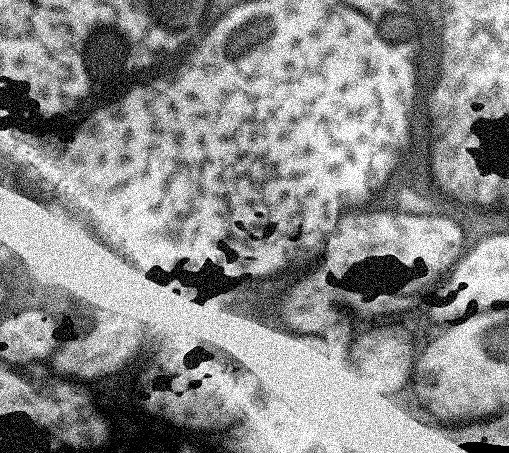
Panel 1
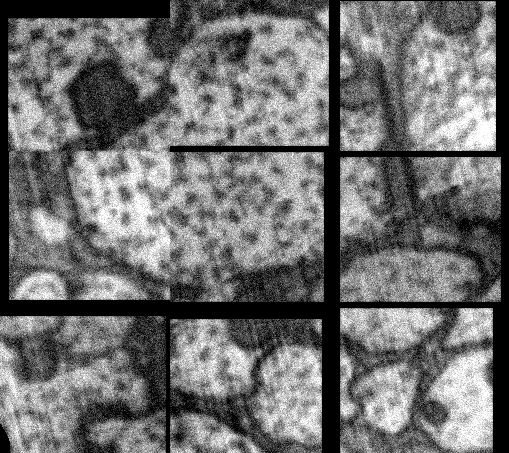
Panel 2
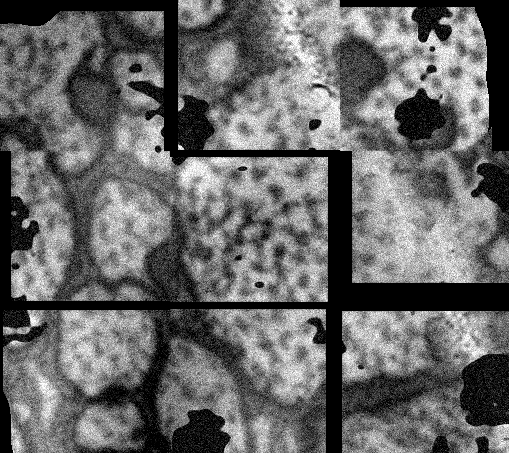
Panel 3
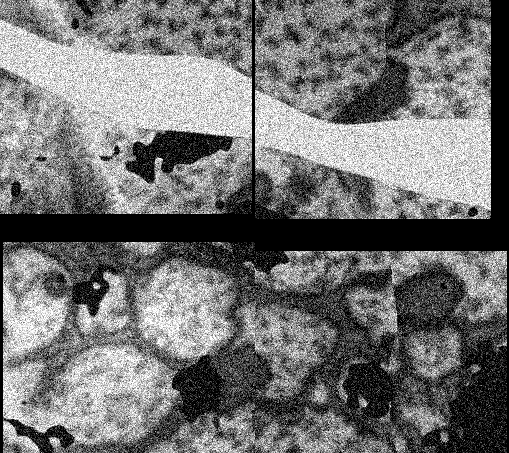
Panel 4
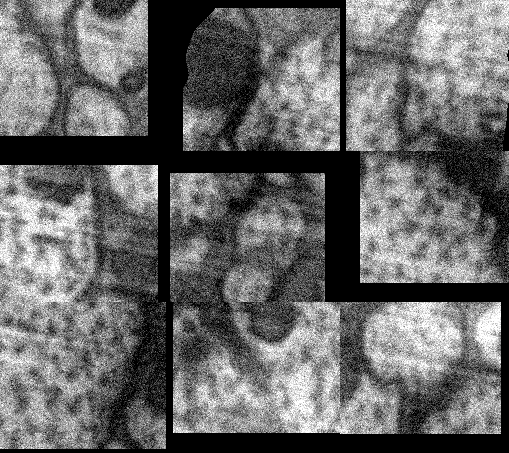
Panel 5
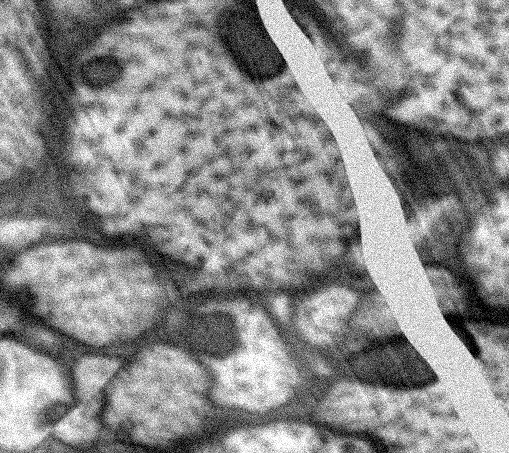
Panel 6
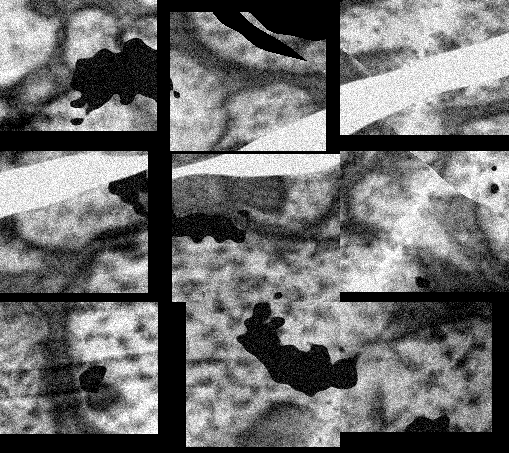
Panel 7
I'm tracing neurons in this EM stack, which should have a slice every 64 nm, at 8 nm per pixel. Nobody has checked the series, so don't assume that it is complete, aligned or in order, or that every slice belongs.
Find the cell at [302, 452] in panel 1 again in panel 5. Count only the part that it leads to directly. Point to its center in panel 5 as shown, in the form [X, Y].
[414, 339]

